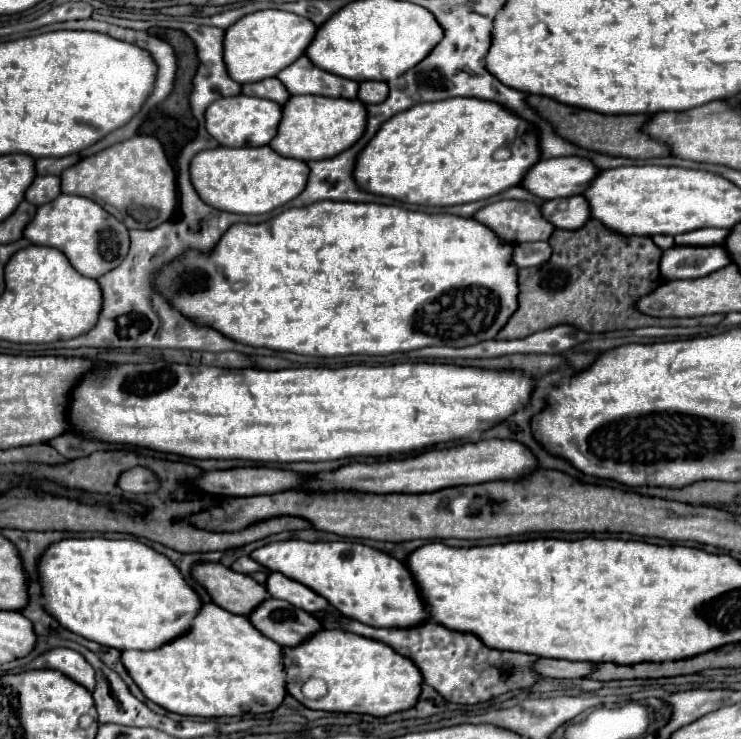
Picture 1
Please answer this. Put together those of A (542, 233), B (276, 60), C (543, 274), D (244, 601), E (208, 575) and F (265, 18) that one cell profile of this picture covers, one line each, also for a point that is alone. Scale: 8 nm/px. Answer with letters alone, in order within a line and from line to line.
A
B F
C
D E

